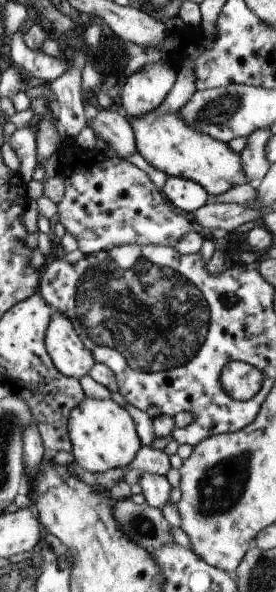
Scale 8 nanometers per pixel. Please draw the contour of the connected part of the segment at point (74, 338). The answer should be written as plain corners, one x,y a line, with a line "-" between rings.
56,312
46,328
45,346
56,370
68,378
80,380
96,364
91,350
80,340
72,322

